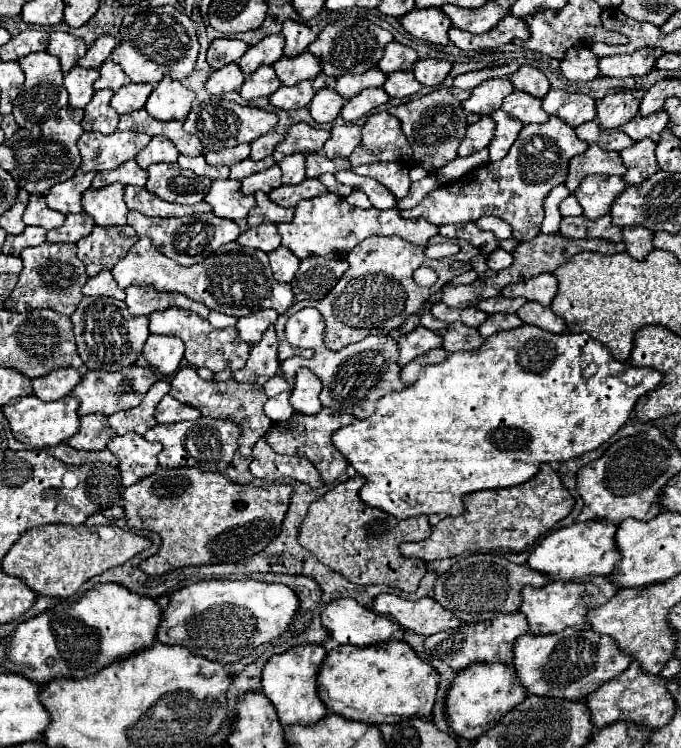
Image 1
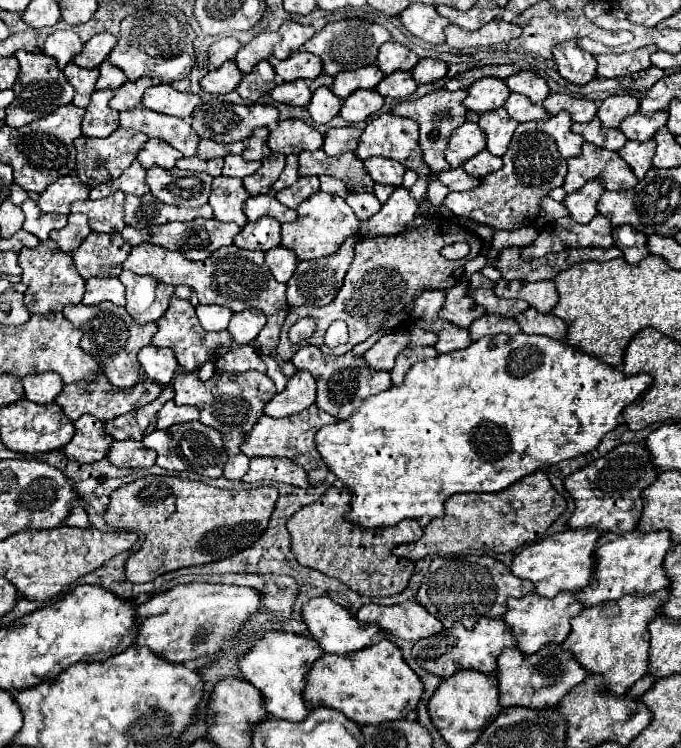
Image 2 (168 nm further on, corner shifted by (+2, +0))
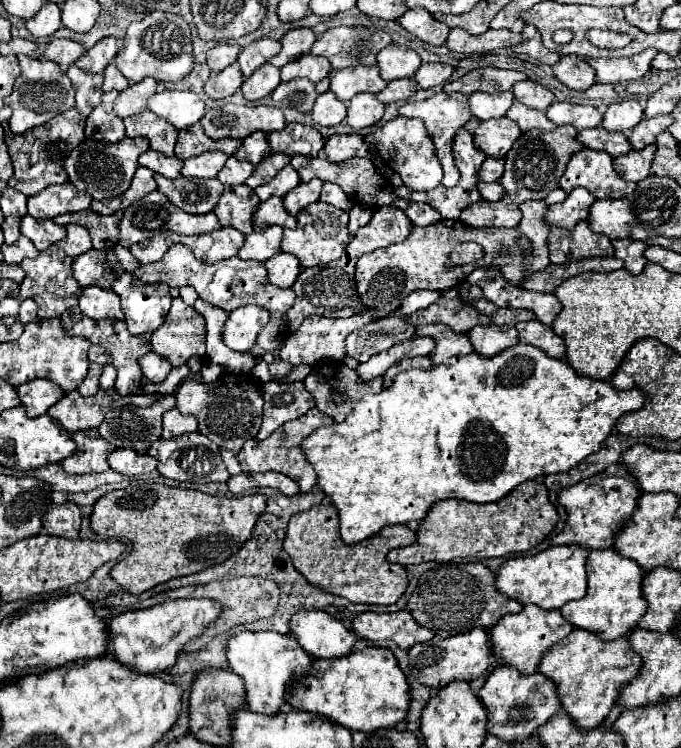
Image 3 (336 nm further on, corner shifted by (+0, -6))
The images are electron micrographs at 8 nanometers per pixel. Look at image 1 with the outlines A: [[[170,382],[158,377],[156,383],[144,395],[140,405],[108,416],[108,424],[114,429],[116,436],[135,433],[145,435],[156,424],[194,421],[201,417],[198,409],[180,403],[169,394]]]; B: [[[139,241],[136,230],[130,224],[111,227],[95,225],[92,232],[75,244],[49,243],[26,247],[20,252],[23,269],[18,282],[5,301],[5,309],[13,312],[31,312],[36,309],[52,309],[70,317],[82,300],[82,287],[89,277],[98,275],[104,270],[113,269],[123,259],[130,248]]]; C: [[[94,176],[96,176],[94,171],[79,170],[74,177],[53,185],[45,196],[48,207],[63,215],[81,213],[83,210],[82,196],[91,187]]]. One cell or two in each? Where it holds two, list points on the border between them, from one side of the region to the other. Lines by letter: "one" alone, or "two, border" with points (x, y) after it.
A: two, border (168, 394), (155, 405), (154, 418), (157, 423)
B: two, border (75, 243), (76, 256), (83, 264), (89, 276)
C: one

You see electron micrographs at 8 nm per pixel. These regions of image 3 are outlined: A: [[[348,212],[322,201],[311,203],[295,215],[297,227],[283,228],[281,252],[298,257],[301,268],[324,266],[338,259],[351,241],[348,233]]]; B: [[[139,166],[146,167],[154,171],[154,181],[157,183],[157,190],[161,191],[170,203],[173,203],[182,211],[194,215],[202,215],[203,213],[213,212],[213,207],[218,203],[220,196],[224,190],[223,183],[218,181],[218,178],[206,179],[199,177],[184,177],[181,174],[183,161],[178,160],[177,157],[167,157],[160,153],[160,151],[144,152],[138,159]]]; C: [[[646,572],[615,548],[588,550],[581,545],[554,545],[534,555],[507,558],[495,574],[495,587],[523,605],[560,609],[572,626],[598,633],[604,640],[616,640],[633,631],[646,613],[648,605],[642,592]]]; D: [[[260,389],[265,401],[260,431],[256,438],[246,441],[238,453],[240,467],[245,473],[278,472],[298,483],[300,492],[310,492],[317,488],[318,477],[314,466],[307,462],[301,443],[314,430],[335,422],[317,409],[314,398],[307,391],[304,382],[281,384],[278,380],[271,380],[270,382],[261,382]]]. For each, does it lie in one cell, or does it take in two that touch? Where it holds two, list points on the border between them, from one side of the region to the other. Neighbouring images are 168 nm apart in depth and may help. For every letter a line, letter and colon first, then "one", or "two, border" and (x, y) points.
A: one
B: two, border (155, 174), (158, 173), (169, 177), (181, 174)
C: two, border (590, 550), (585, 560), (585, 593), (580, 598), (566, 602), (560, 609)
D: two, border (315, 406), (297, 418), (287, 420), (265, 438), (256, 438)

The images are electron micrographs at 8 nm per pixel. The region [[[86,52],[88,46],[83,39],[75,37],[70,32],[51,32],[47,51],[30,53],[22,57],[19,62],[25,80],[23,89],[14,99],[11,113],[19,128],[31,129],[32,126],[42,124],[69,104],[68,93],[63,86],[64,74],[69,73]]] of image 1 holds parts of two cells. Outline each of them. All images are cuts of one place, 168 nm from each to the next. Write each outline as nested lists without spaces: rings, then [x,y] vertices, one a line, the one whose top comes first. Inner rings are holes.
[[[51,32],[47,52],[58,57],[63,74],[67,74],[88,52],[88,46],[83,39],[75,37],[70,32]]]
[[[47,51],[30,53],[19,61],[24,72],[23,89],[13,102],[12,116],[19,128],[31,129],[55,116],[62,107],[69,104],[68,93],[63,86],[64,74],[60,60]]]

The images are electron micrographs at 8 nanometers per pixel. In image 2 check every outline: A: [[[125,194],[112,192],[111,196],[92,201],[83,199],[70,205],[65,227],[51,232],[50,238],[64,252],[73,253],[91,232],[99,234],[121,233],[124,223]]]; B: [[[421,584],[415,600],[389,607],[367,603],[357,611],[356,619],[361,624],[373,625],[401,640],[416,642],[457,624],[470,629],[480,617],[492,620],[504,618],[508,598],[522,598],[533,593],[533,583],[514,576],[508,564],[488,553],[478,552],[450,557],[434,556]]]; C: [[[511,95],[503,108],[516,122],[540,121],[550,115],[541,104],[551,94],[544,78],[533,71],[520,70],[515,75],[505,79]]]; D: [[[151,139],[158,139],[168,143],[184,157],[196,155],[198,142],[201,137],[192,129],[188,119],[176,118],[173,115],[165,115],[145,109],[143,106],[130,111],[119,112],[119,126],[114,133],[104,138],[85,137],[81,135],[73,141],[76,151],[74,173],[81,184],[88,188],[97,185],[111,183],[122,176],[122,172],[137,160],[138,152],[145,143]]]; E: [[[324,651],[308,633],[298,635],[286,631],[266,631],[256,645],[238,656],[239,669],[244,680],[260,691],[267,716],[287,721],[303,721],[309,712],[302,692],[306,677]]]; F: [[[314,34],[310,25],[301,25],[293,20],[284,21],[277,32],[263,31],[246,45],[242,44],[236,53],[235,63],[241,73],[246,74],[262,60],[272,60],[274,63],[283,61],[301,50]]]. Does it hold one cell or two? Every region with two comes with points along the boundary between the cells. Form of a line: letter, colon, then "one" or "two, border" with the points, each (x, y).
A: two, border (70, 214), (82, 213), (87, 218), (87, 224), (91, 231)
B: two, border (414, 600), (435, 616), (443, 629)
C: two, border (511, 92), (519, 92), (533, 102), (540, 104)
D: two, border (119, 126), (141, 131), (148, 138)
E: one
F: two, border (277, 31), (280, 39), (271, 49), (271, 59)

